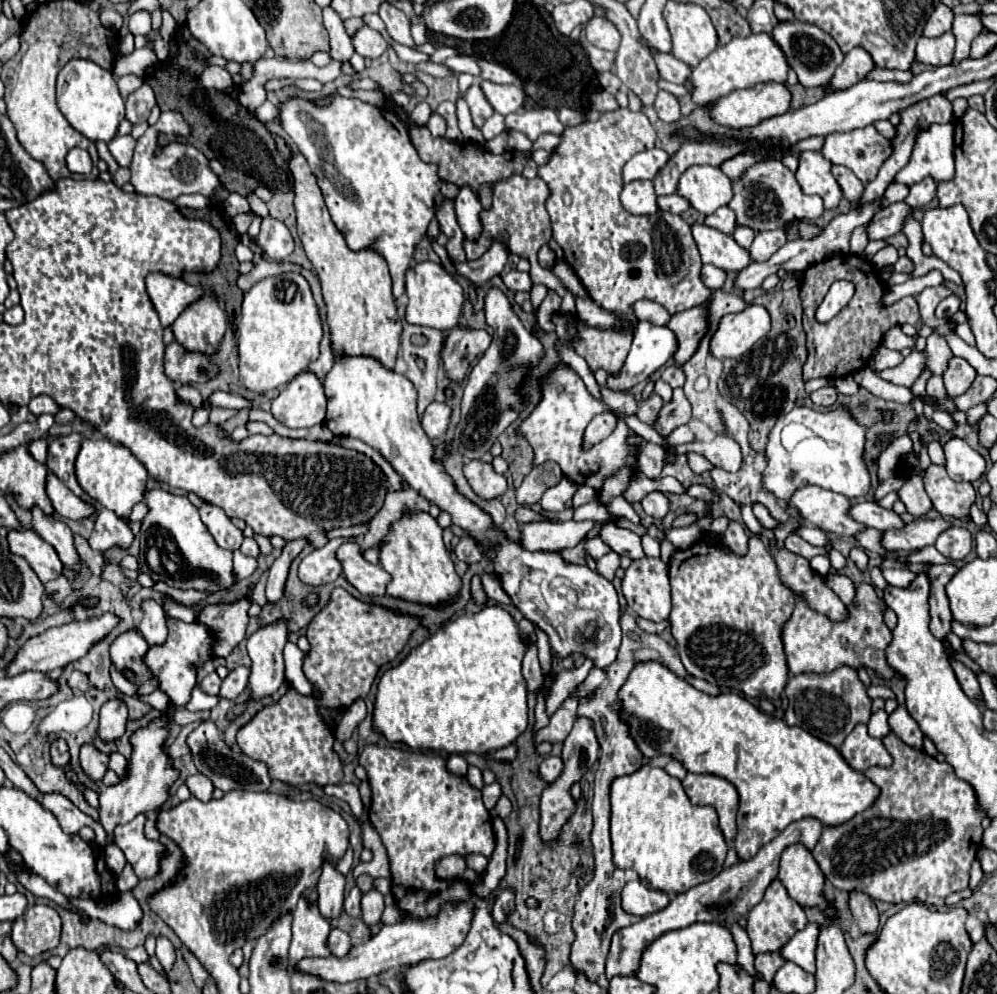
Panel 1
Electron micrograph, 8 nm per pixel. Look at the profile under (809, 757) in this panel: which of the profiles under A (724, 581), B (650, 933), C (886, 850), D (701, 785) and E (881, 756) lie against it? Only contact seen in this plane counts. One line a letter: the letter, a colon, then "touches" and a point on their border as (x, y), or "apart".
A: touches (741, 694)
B: touches (782, 831)
C: touches (865, 808)
D: touches (734, 788)
E: touches (848, 763)

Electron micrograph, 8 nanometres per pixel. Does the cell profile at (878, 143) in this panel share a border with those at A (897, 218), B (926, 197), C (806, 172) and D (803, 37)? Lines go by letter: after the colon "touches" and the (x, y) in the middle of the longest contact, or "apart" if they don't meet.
A: apart
B: apart
C: touches (825, 158)
D: apart

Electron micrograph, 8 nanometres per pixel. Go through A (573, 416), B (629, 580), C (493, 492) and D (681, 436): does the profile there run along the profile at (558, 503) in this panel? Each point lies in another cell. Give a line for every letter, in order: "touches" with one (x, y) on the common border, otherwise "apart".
A: touches (571, 480)
B: apart
C: apart
D: apart

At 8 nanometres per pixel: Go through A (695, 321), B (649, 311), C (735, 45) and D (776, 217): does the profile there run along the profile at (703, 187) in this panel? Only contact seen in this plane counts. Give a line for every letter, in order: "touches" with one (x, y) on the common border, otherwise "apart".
A: apart
B: apart
C: apart
D: touches (732, 193)

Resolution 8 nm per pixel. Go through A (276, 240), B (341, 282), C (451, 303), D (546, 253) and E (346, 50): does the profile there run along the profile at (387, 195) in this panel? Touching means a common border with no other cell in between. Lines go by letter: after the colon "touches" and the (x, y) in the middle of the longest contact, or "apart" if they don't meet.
A: apart
B: touches (342, 232)
C: touches (404, 277)
D: apart
E: apart

